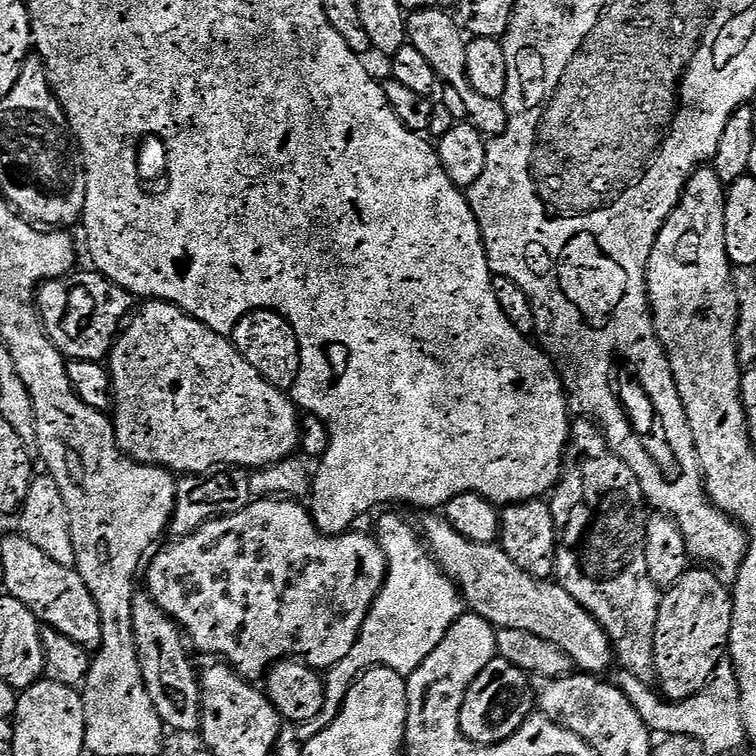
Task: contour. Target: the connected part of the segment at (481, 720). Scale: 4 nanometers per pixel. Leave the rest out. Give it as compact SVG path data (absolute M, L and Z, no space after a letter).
M499 658L489 660L486 670L468 684L460 711L460 732L475 744L501 744L522 727L534 712L532 683L527 672Z

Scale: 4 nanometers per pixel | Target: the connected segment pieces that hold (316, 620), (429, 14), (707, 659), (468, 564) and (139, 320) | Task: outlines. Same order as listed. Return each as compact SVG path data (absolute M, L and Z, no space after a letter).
M292 498L253 499L252 503L242 510L206 522L206 526L194 530L194 534L173 539L171 541L173 544L166 545L160 553L157 551L146 564L146 572L148 568L146 595L164 613L172 617L181 633L186 637L187 643L193 649L196 647L198 651L205 652L208 656L216 656L212 658L223 662L237 676L249 682L263 681L267 677L268 669L273 664L289 658L298 660L302 664L308 664L311 668L317 670L327 670L334 667L338 662L342 662L342 658L346 658L346 654L350 654L350 646L354 646L354 642L362 630L362 622L366 618L370 606L378 598L388 573L386 554L375 535L349 530L342 536L326 536L318 530L318 526L312 521L311 511L305 505L303 508L300 504L303 503Z
M443 8L415 9L408 16L408 43L430 61L430 66L434 66L437 77L447 87L458 90L462 102L466 102L467 123L473 124L486 138L502 135L508 125L506 110L501 101L482 98L482 94L478 94L474 86L470 86L466 78L466 36L451 11Z
M692 566L661 595L654 658L658 692L666 700L685 700L702 690L718 662L725 659L732 625L732 593L723 582L715 571Z
M428 514L422 527L422 539L428 545L440 568L460 589L463 603L477 616L486 618L497 628L517 628L530 630L530 634L538 634L538 638L546 638L546 642L554 642L558 650L562 650L571 658L579 671L589 674L604 674L608 667L613 667L614 653L612 642L606 630L591 614L562 586L551 579L539 580L526 570L518 570L514 562L506 555L499 543L483 544L470 542L450 526L443 515Z
M150 300L143 305L145 308L135 313L127 321L126 327L116 337L115 344L106 361L108 373L112 375L112 395L114 397L114 427L116 440L120 444L120 451L133 460L142 464L159 464L173 474L208 474L221 466L231 466L245 470L266 468L269 464L277 464L279 460L287 460L300 447L300 421L298 409L292 403L289 393L275 388L270 382L246 362L245 358L232 344L231 339L219 336L202 322L198 322L183 312L178 306L167 304L164 300Z

